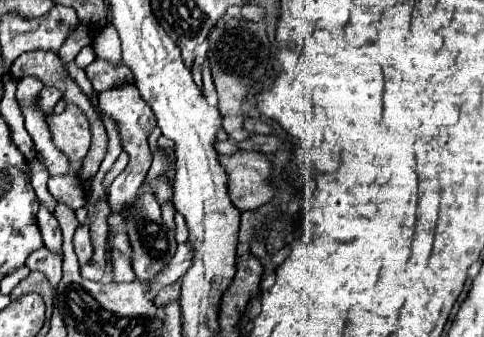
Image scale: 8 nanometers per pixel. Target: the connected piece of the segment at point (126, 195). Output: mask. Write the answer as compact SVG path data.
M117 85L117 89L107 89L105 93L99 93L99 107L103 113L111 115L121 131L121 143L123 149L129 153L129 165L125 167L125 171L111 183L109 187L109 205L111 205L111 213L119 213L125 207L129 207L137 197L139 197L139 187L149 171L151 165L151 149L149 149L149 135L153 133L153 129L157 127L157 121L153 117L153 111L149 109L147 101L141 97L141 93L137 93L135 85Z

